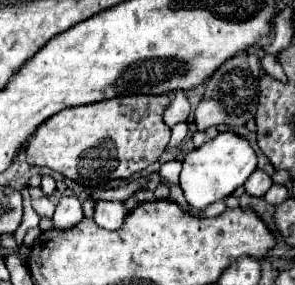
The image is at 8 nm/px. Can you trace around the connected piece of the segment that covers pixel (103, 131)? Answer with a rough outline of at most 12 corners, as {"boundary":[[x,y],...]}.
{"boundary":[[169,96],[65,108],[27,162],[83,186],[129,178],[169,144]]}

